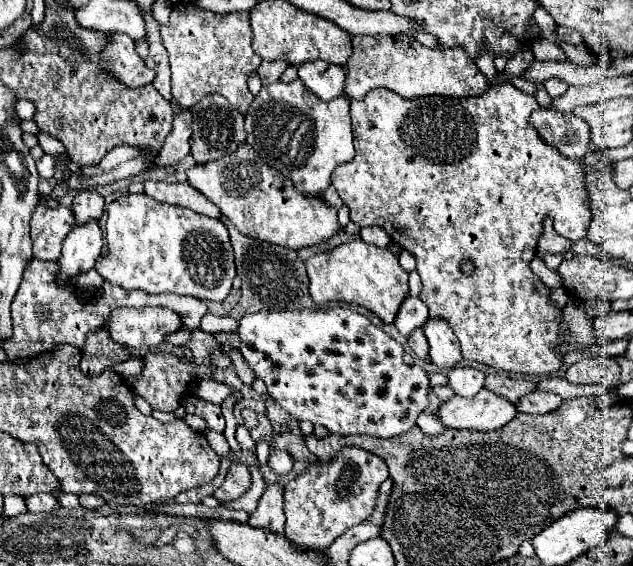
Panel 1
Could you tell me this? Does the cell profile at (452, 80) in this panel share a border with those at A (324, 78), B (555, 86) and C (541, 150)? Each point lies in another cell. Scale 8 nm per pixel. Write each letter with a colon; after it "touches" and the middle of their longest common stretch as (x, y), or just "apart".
A: touches (344, 80)
B: apart
C: touches (420, 96)

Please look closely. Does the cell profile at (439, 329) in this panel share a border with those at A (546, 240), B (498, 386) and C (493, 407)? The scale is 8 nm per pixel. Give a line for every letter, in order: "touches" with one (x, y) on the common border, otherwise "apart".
A: apart
B: apart
C: apart

